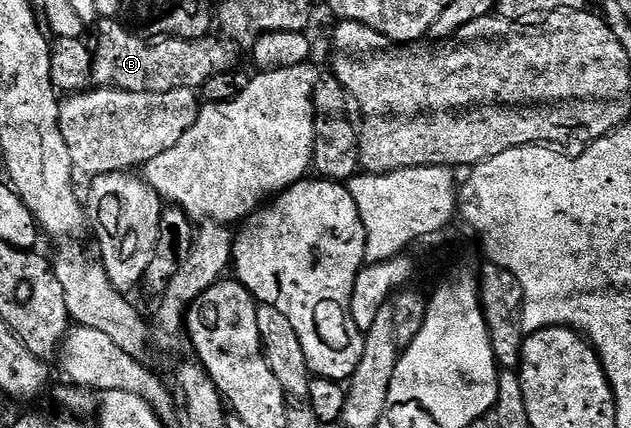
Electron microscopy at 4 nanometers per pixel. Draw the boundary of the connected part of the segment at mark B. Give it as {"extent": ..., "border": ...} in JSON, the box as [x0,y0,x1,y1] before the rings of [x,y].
{"extent":[95,18,237,93],"border":[[[103,18],[98,25],[100,36],[95,47],[95,82],[101,88],[116,88],[134,93],[170,93],[176,89],[196,91],[207,85],[211,79],[224,75],[236,67],[237,48],[223,37],[202,39],[170,39],[167,37],[149,41],[133,33],[116,19]]]}

